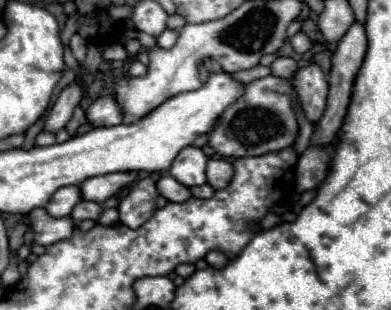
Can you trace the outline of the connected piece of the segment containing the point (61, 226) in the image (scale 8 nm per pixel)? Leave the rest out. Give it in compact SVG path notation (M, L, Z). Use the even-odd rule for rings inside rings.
M34 208L28 216L30 216L30 228L34 232L36 244L50 246L54 242L60 242L72 236L74 220L70 216L54 218L54 216L48 216L44 208Z

